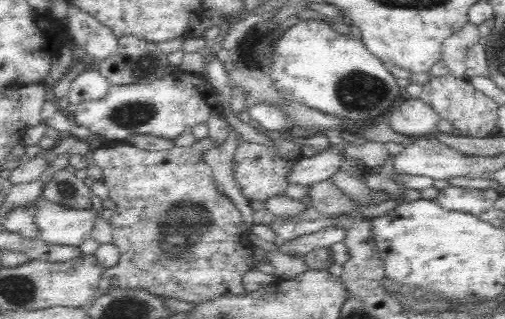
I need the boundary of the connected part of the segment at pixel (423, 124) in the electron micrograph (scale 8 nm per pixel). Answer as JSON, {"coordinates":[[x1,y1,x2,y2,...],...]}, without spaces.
{"coordinates":[[402,98,387,118,390,128,398,134,416,138,436,131,438,115,420,99]]}

